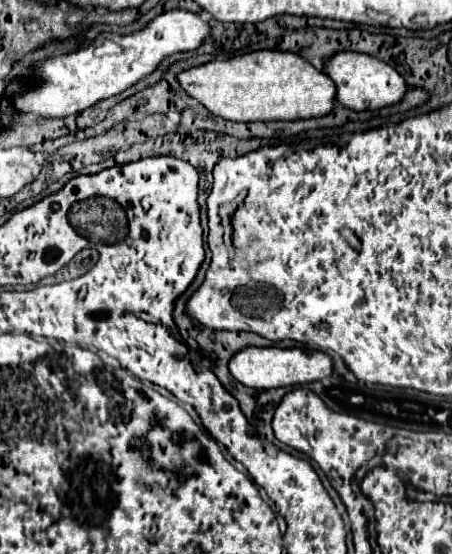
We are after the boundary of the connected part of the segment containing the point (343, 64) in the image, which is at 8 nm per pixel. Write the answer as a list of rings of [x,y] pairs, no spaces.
[[[352,50],[336,52],[326,60],[322,72],[334,82],[336,100],[350,110],[376,110],[382,106],[390,106],[400,102],[406,92],[404,78],[390,64],[362,52]]]

